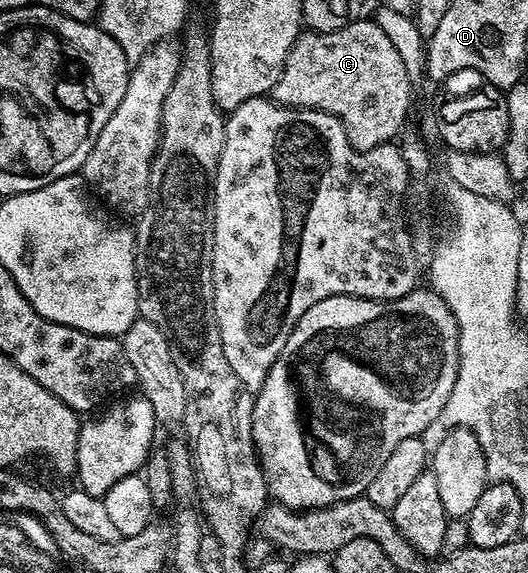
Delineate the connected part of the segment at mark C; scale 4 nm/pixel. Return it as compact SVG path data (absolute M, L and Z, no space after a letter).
M358 17L338 31L309 31L298 35L295 45L287 53L283 73L271 92L273 102L280 103L282 107L322 111L336 117L347 133L349 144L356 151L370 151L396 140L406 126L405 118L409 115L409 71L405 68L406 56L391 45L390 38L372 18L365 18Z

